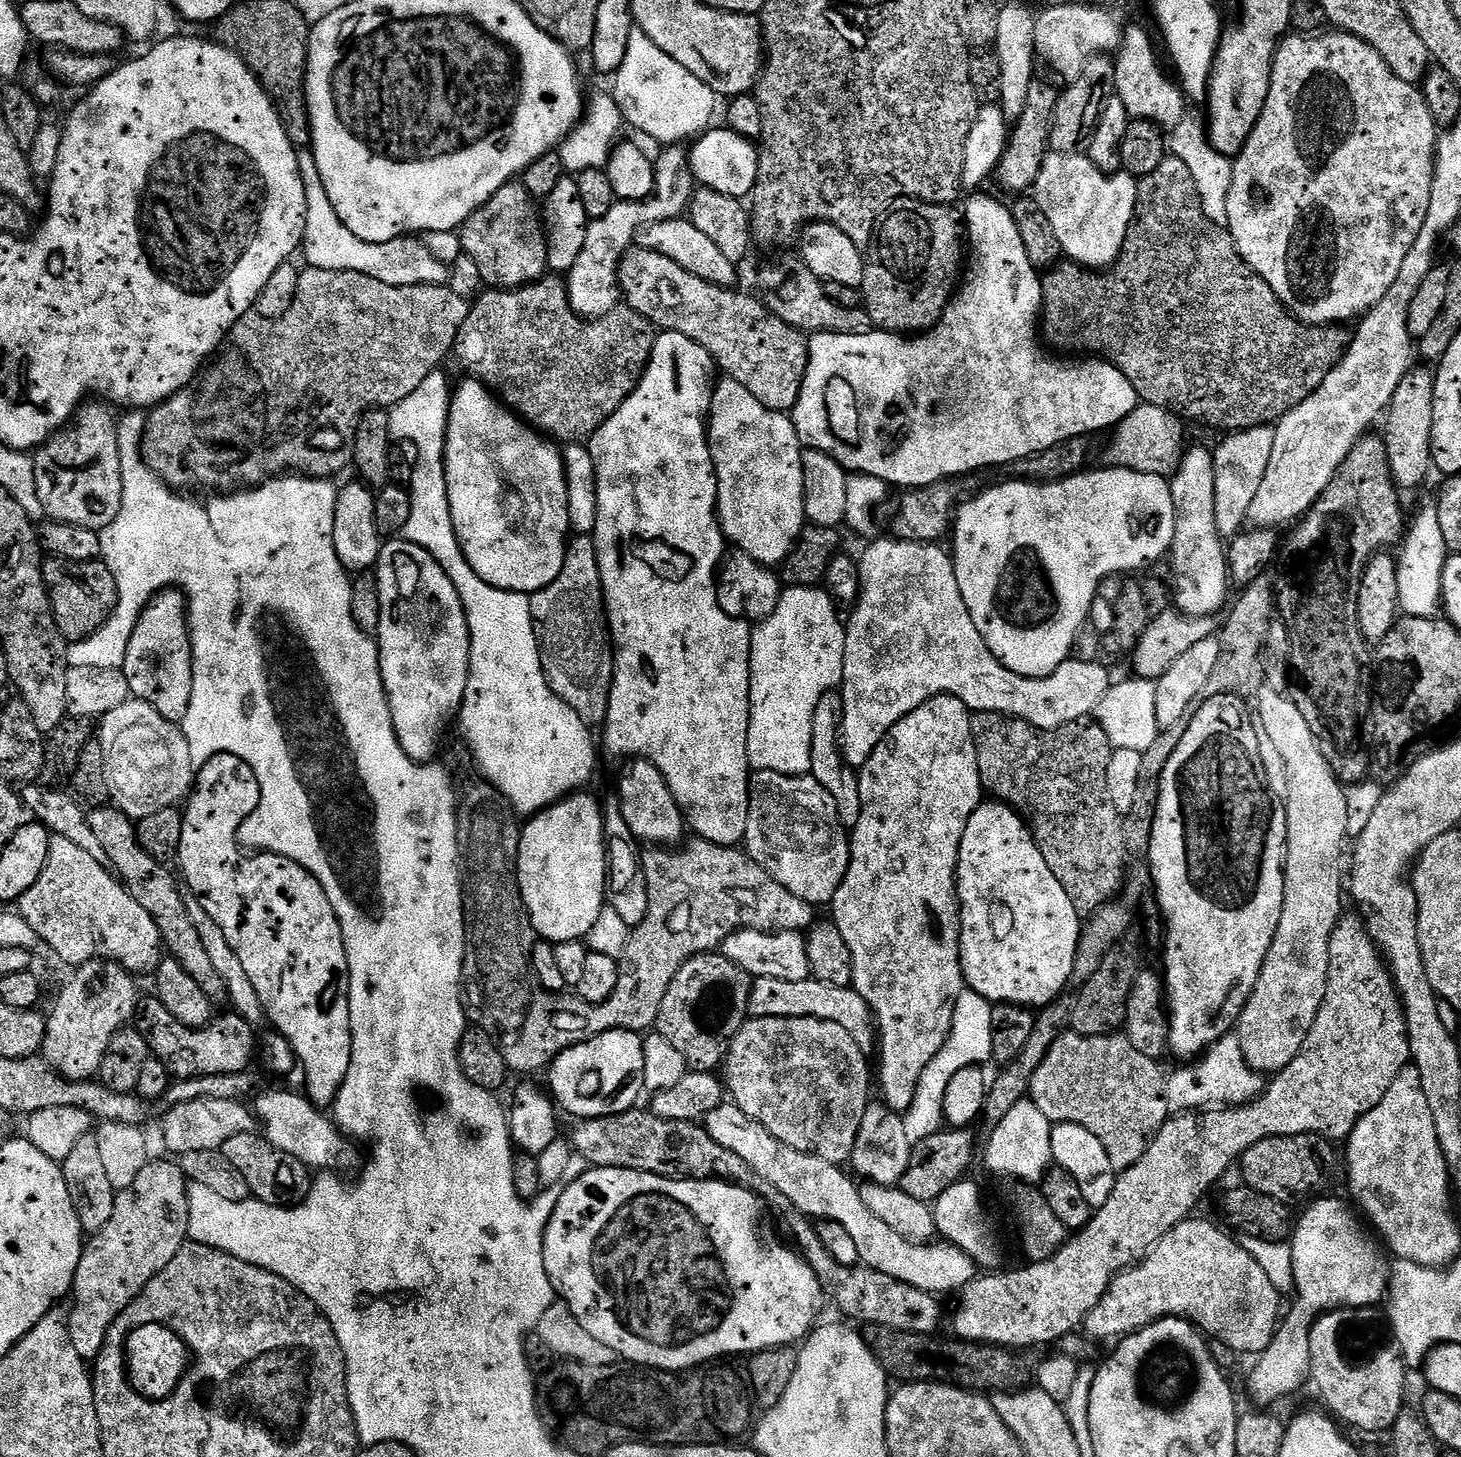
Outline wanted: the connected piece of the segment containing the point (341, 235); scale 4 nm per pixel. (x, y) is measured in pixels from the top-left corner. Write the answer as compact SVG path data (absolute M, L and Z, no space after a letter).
M304 162L300 165L300 173L304 176L306 186L306 230L304 231L304 243L302 256L308 259L307 263L314 268L322 270L338 270L339 272L357 272L366 274L370 278L378 278L378 282L397 284L398 286L414 286L415 284L443 284L450 280L449 265L444 265L426 245L423 239L413 238L411 235L400 236L397 240L391 240L385 244L371 244L362 238L358 238L338 218L334 206L330 206L330 198L324 189L322 174L318 174L318 166L314 162Z

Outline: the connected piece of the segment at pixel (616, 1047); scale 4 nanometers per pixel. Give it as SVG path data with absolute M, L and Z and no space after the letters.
M613 1028L611 1032L593 1034L586 1040L573 1043L571 1048L557 1052L546 1075L548 1084L552 1087L551 1099L575 1118L593 1120L599 1116L629 1112L641 1103L640 1096L644 1092L644 1036L626 1028Z

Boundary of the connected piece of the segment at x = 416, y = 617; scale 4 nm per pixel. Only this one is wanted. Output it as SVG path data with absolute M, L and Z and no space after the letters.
M392 538L381 547L379 556L375 557L374 575L378 582L378 594L380 595L380 625L375 635L378 637L378 647L380 649L380 673L384 683L384 693L388 696L388 705L392 714L392 724L396 727L396 737L406 755L416 761L417 765L431 764L437 759L436 751L440 748L440 743L444 740L444 731L448 728L448 723L455 721L460 714L460 708L464 704L464 695L468 685L468 671L470 670L470 634L468 633L468 619L464 613L464 607L460 601L458 590L454 582L438 566L438 562L422 546L403 538Z

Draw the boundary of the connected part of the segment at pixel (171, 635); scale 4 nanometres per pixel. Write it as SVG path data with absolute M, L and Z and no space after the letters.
M165 590L144 607L144 612L134 626L134 634L130 634L130 642L126 650L124 677L128 682L128 691L137 700L161 702L160 700L183 701L190 692L190 672L192 666L192 638L188 635L188 605L183 592Z

